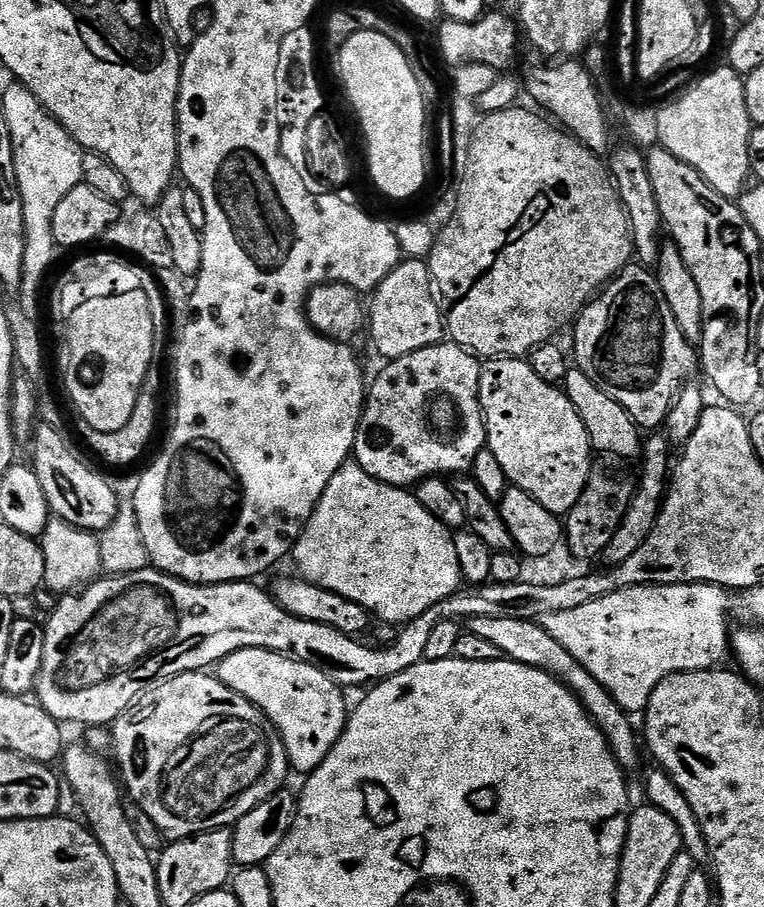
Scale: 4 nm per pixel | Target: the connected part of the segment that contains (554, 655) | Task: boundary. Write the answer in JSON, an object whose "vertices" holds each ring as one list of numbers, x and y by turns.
{"vertices":[[474,618,467,621,466,631,485,642,490,642,500,651,501,657,548,672,555,680,559,680,572,692,595,724,597,731,604,736,605,742,612,749,613,758,621,769,629,770,628,768,639,766,642,748,638,743,637,729,635,732,631,722,628,721,631,720,629,713,620,709,612,695,566,649,558,646,558,642,554,642,554,638,550,638,550,634,542,630,539,622,518,618]]}

